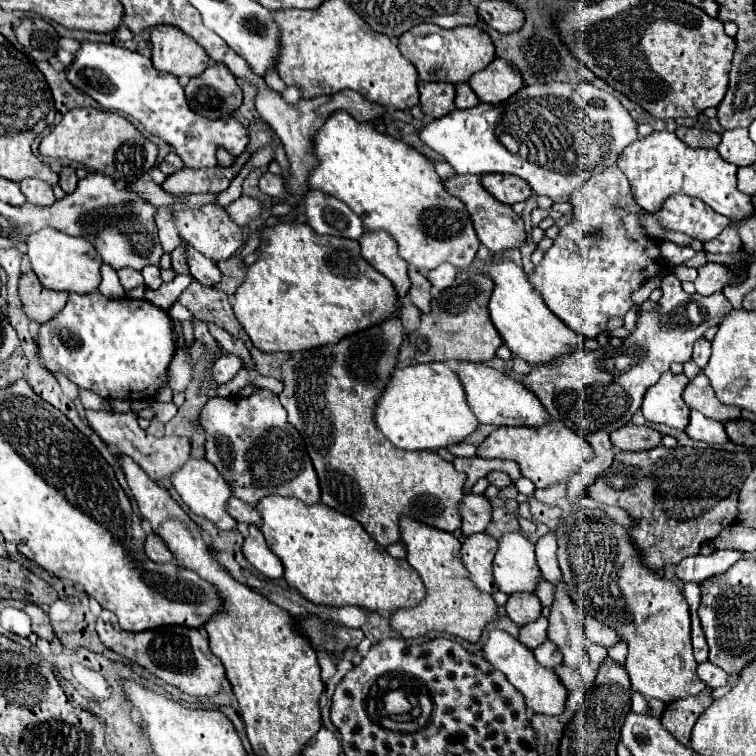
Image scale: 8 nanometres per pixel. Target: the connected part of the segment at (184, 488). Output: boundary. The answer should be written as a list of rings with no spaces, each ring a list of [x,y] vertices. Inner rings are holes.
[[[189,458],[187,464],[183,464],[183,468],[171,476],[171,482],[193,514],[211,520],[219,530],[237,530],[237,520],[231,520],[227,512],[227,500],[233,496],[233,490],[209,460]]]

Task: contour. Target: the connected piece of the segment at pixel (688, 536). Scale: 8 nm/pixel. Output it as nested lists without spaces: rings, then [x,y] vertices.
[[[691,446],[615,452],[611,468],[599,476],[601,482],[589,484],[583,496],[627,510],[637,520],[629,532],[641,550],[643,564],[651,570],[659,570],[699,554],[703,542],[713,540],[721,528],[735,524],[737,494],[751,468],[753,460],[747,452]]]

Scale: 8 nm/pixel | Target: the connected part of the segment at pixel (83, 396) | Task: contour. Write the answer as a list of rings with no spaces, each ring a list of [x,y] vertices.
[[[81,390],[81,392],[79,392],[79,400],[81,400],[81,404],[83,404],[87,410],[103,410],[103,412],[109,412],[109,414],[115,412],[107,400],[103,400],[101,396],[95,396],[93,392],[83,392],[83,390]]]

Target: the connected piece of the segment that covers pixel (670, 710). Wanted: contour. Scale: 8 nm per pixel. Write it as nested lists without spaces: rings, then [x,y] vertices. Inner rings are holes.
[[[705,688],[699,692],[699,696],[675,700],[665,706],[665,712],[661,716],[661,722],[667,724],[667,730],[681,740],[683,744],[689,744],[691,740],[691,728],[695,726],[697,718],[711,706],[711,688]]]

